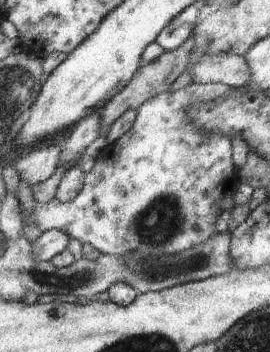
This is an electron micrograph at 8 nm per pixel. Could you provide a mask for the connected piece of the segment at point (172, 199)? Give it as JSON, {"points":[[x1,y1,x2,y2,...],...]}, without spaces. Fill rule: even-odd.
{"points":[[208,83,205,85,188,85,183,89,177,91,169,91,168,93,160,93,152,98,149,98,144,104,141,104,137,110,137,117,134,124,129,131,123,134,119,139,115,140,112,144,108,144,106,148,102,149,98,157,95,159,95,164,89,173,85,174,85,181,80,192,67,203,59,203,52,199,47,203,38,202,33,210,25,211,21,210,22,222,29,222,35,224,40,230,45,233,56,229,57,231,64,232,78,242,82,242,83,245,89,244,99,250,101,254,112,256,125,256,127,252,140,252,142,256,152,255,171,255,179,253,180,251,188,250,197,244,202,244,205,240,208,240,215,234,228,235,228,220,230,220,230,212,235,206,234,193,241,185,240,174,238,168,232,163,232,139,222,135,207,135,202,133,195,127,187,117,188,105,196,101,213,101,215,98,227,95,230,91,242,91,244,92,248,87,241,87,240,89,234,89,228,85,222,83]]}

